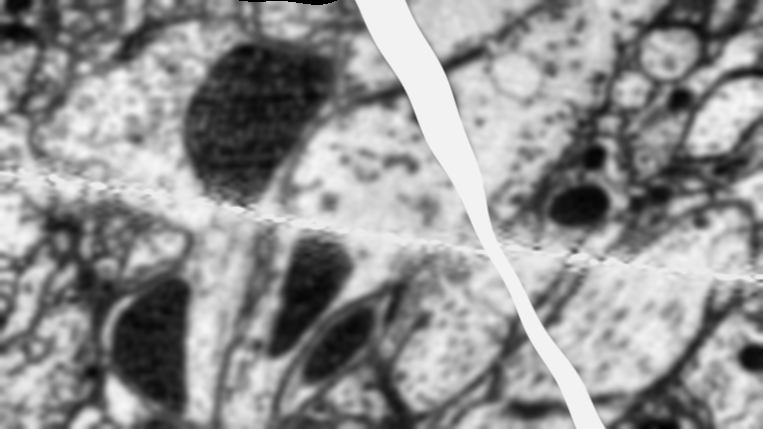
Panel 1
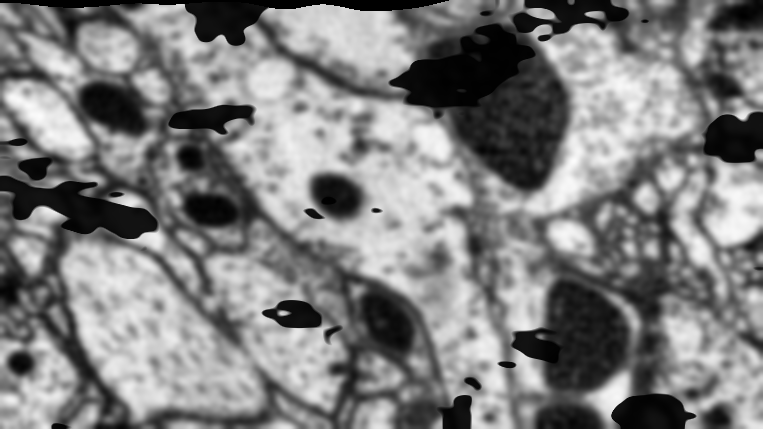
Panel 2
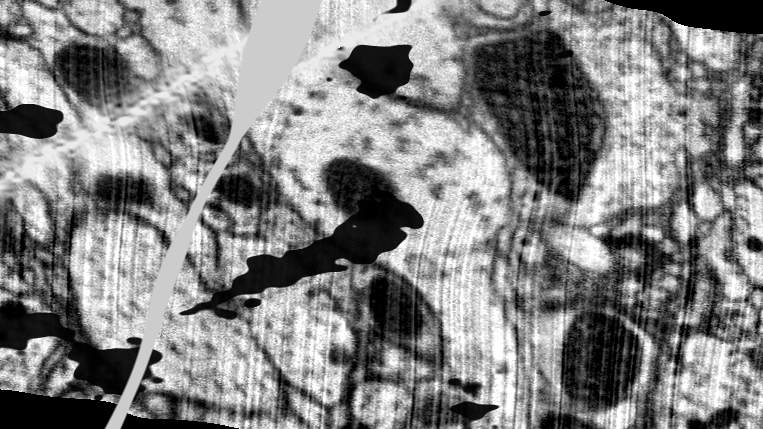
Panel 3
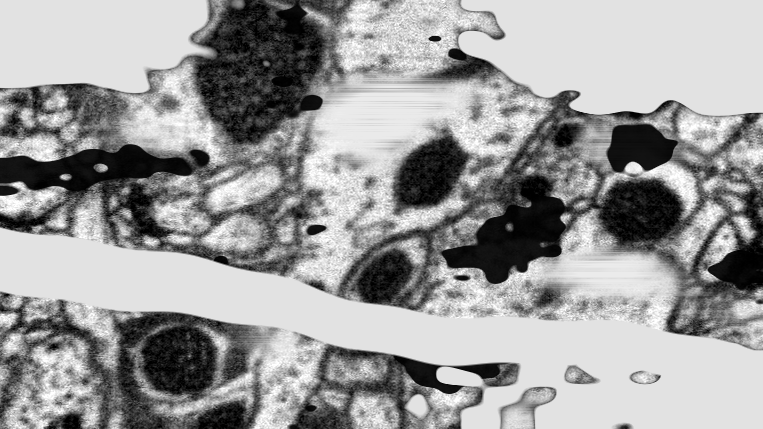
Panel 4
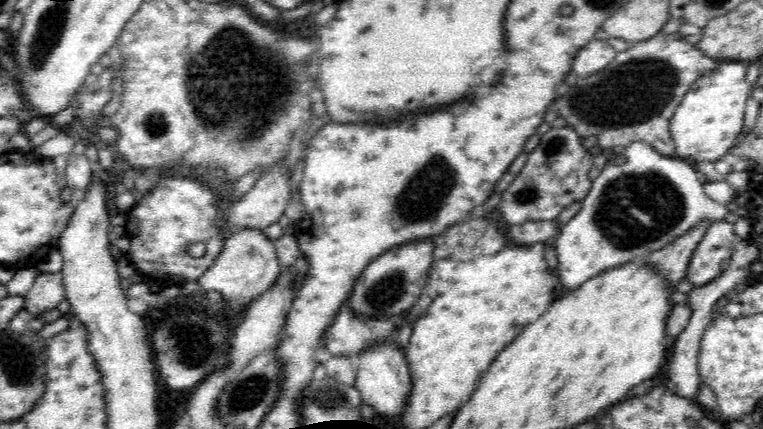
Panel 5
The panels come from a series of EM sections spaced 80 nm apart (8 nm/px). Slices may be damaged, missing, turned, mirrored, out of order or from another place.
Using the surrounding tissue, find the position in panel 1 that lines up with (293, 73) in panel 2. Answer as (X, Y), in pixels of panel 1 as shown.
(495, 67)

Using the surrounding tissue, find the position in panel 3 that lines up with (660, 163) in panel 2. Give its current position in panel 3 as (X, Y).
(693, 195)

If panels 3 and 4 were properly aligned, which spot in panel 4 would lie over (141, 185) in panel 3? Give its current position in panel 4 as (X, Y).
(628, 203)

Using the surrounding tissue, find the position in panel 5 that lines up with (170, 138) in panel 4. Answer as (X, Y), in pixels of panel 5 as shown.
(165, 165)

